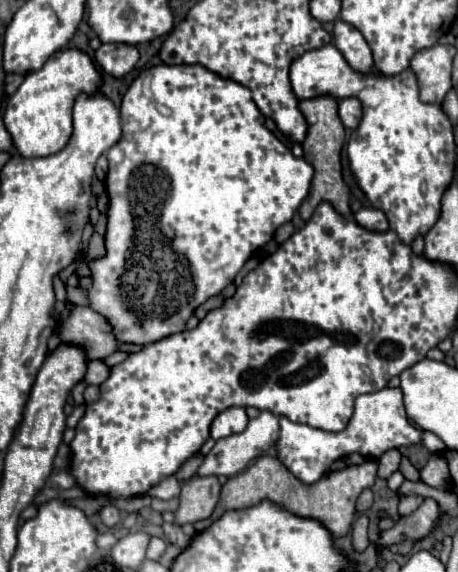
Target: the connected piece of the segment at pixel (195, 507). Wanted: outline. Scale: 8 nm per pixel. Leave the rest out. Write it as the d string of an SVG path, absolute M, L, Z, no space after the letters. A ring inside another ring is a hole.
M193 476L181 486L179 494L179 510L175 512L175 524L191 524L195 520L203 520L211 516L217 500L219 500L221 484L217 476Z

